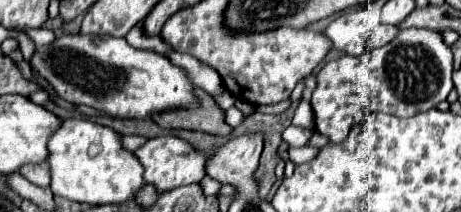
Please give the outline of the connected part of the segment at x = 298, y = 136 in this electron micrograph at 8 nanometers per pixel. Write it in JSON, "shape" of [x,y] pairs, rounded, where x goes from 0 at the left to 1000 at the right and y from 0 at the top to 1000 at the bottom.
{"shape":[[[629,590],[620,618],[616,618],[616,665],[629,684],[629,693],[655,693],[664,684],[664,665],[672,656],[672,608],[655,608],[646,590]]]}

